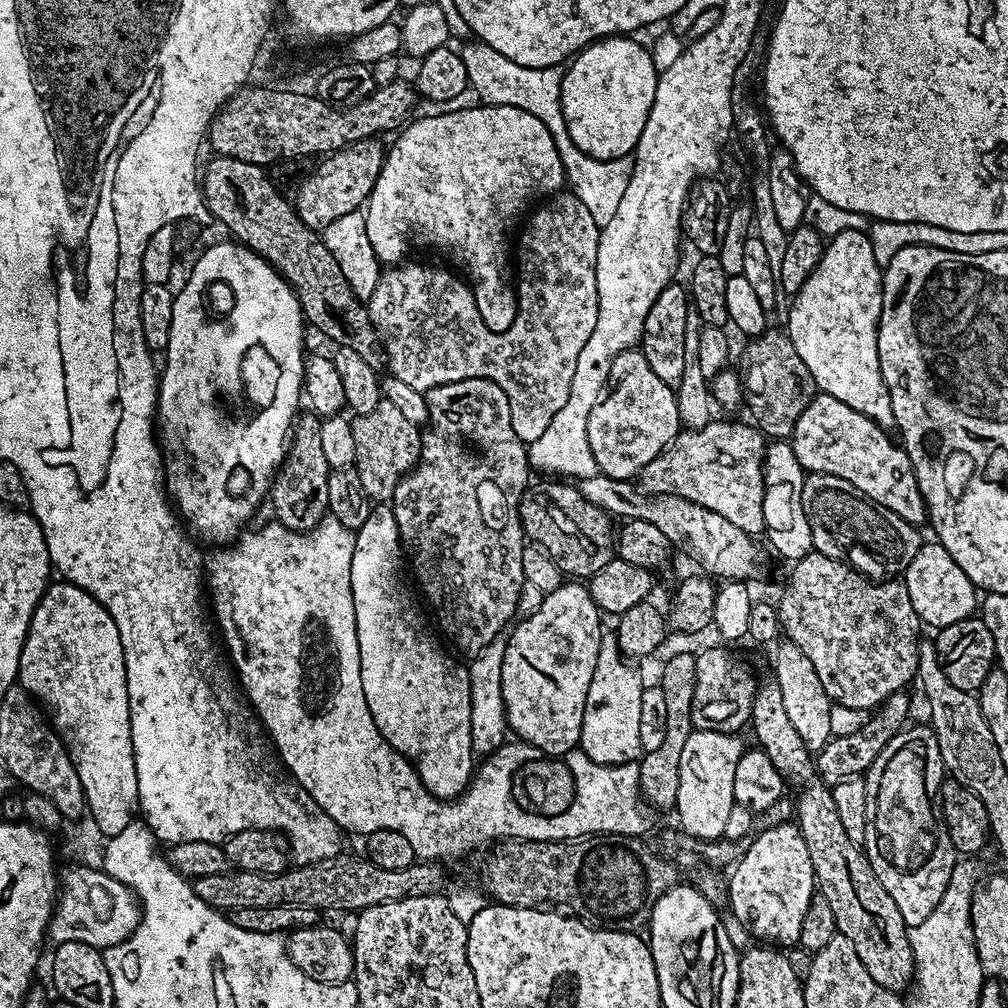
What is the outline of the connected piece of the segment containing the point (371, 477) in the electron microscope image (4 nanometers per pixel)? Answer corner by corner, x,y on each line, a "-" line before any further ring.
381,399
370,414
356,416
352,420
352,429
356,455
354,467
358,478
362,478
362,490
366,490
369,500
373,502
391,501
398,482
402,482
404,475
411,472
420,460
421,429
406,419
394,402
385,399

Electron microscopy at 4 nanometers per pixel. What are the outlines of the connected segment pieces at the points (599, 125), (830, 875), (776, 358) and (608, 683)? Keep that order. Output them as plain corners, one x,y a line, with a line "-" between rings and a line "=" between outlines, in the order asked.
609,36
581,47
578,58
564,68
562,78
562,106
574,146
595,161
632,156
638,138
642,138
642,126
646,126
646,118
650,118
650,106
654,106
657,75
651,51
645,45
643,48
636,38
=
761,683
757,687
752,700
750,728
756,731
755,743
769,756
784,780
804,784
804,789
794,796
794,823
799,839
804,841
806,860
812,863
810,871
816,875
818,892
829,902
834,914
837,933
850,938
854,954
862,958
862,966
870,970
870,978
874,978
878,986
903,993
903,988
913,983
916,970
908,941
909,927
902,914
898,914
898,906
894,906
890,894
882,890
861,845
850,842
847,837
838,812
834,810
832,789
817,776
813,753
794,731
782,703
782,690
778,690
776,683
=
767,330
760,336
753,336
747,341
748,349
744,352
744,372
742,388
746,393
746,406
752,411
751,419
755,427
773,441
787,441
791,437
802,410
818,395
818,389
806,362
798,358
794,342
790,342
787,331
=
608,634
600,641
598,666
594,670
592,688
588,691
588,705
582,718
582,734
578,745
583,755
594,758
599,764
631,764
639,761
642,749
638,742
638,722
642,718
642,694
646,685
639,680
637,669
628,665
625,653
621,652
615,635

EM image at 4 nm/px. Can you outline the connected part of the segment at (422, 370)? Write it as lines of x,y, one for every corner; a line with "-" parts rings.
561,191
559,194
545,199
541,204
544,205
540,209
537,207
527,217
526,223
523,225
523,228
525,227
524,233
522,233
522,228
518,236
518,307
510,330
491,332
486,326
486,322
482,322
482,314
478,314
478,306
471,287
455,271
452,273
447,272
444,268
431,268
428,264
401,262
381,271
380,281
374,290
374,294
370,294
370,298
366,302
372,325
376,327
376,335
382,341
382,351
386,357
386,368
391,375
402,378
402,382
406,382
406,386
414,386
414,390
425,394
434,386
442,386
450,382
462,382
470,378
492,380
498,386
502,386
502,390
508,396
514,434
518,434
518,438
524,441
525,445
532,444
534,438
542,438
546,426
550,426
550,421
554,419
554,414
558,414
558,410
562,410
562,406
566,406
566,398
570,398
570,382
574,382
574,369
578,366
578,354
582,350
582,346
586,346
590,334
594,334
594,326
598,323
596,263
598,262
598,242
600,241
601,229
594,222
590,210
586,210
586,206
582,206
582,202
576,196
573,196
571,191

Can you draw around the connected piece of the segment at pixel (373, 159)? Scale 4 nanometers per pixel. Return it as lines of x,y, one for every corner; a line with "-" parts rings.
379,139
359,140
345,148
339,148
337,152
325,155
319,161
320,164
304,181
300,184
300,189
294,195
294,207
297,215
300,216
302,222
306,222
306,226
317,230
328,228
338,218
342,218
342,214
350,214
351,212
361,211
367,205
368,196
374,190
374,182
378,182
378,174
384,165
384,157
386,155
385,145
380,145

